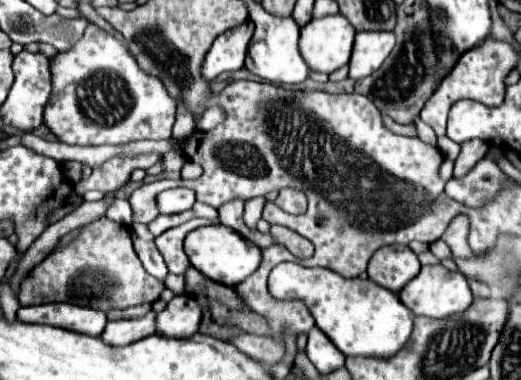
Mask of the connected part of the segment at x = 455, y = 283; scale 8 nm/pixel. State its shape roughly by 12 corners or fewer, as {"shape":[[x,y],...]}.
{"shape":[[422,267],[398,293],[414,315],[444,319],[472,303],[466,275]]}

